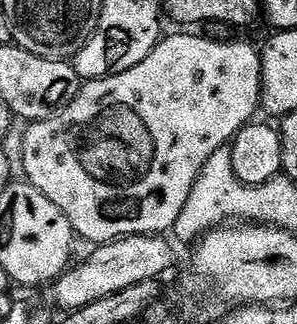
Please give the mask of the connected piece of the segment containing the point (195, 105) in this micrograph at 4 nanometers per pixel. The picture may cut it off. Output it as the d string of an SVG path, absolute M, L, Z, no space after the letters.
M197 32L177 33L181 34L173 34L170 38L169 35L162 37L147 56L147 60L135 64L135 68L82 85L79 96L66 110L61 110L42 122L30 122L26 125L23 136L24 177L32 186L39 188L39 192L43 192L43 196L47 196L47 200L51 200L51 204L55 204L55 208L63 212L63 216L67 216L67 220L73 225L74 235L78 239L86 238L89 244L114 242L136 234L164 235L172 231L207 160L211 160L215 152L226 149L235 135L254 121L253 113L258 113L261 104L261 56L258 47L248 46L245 42L216 42L213 38L200 38L197 35L200 33Z

